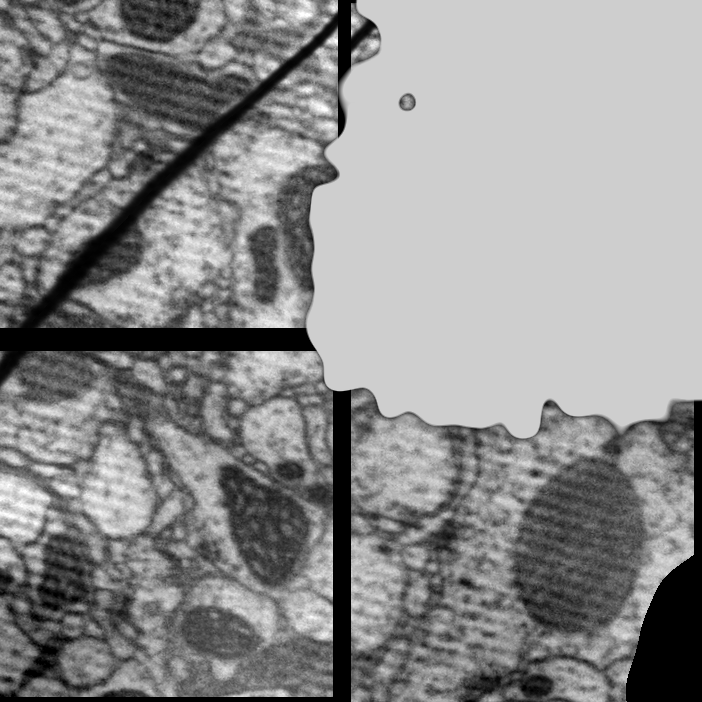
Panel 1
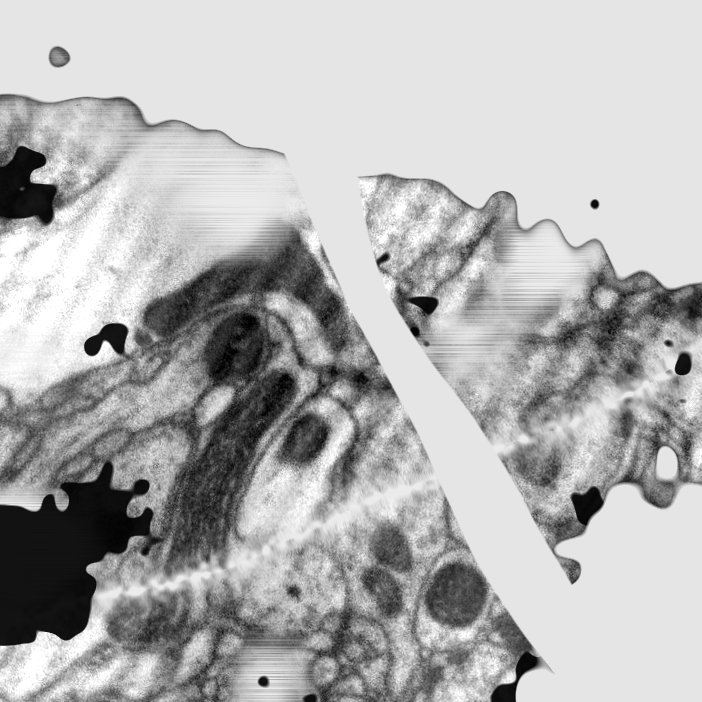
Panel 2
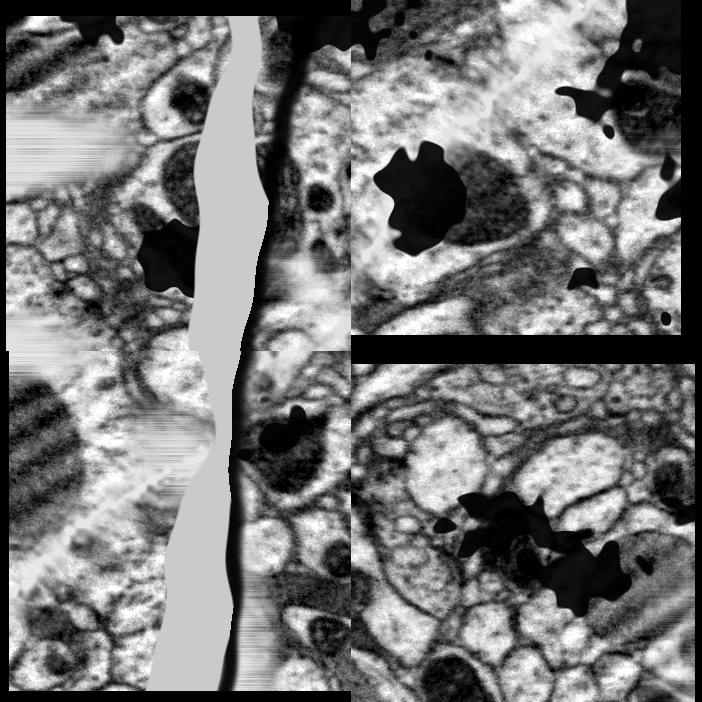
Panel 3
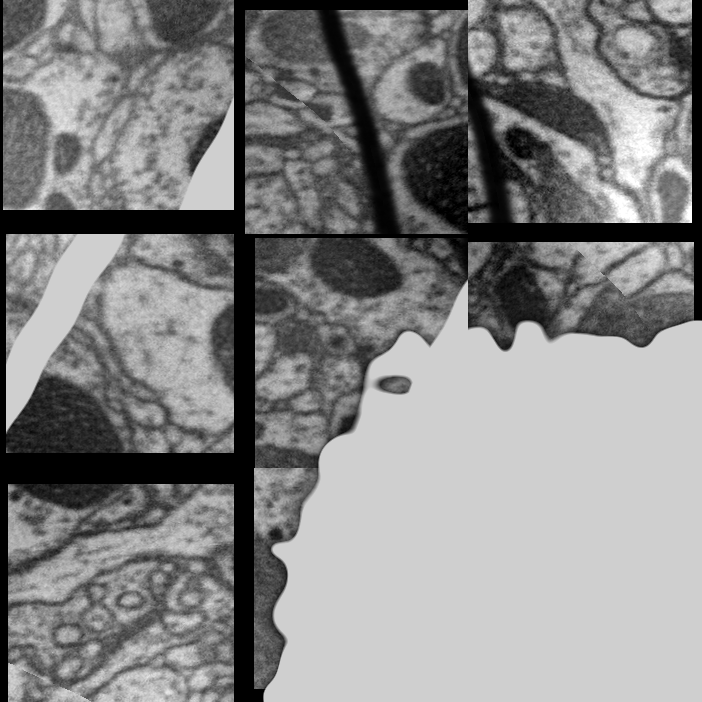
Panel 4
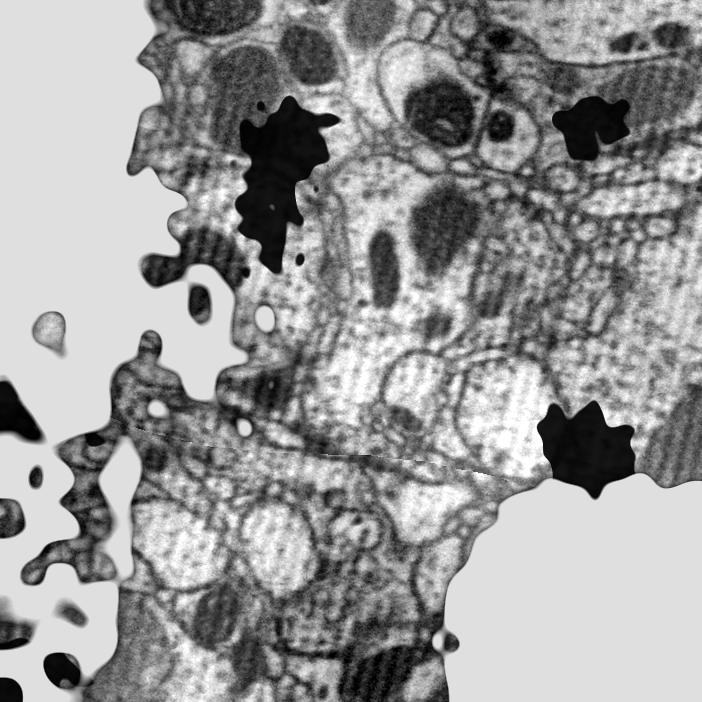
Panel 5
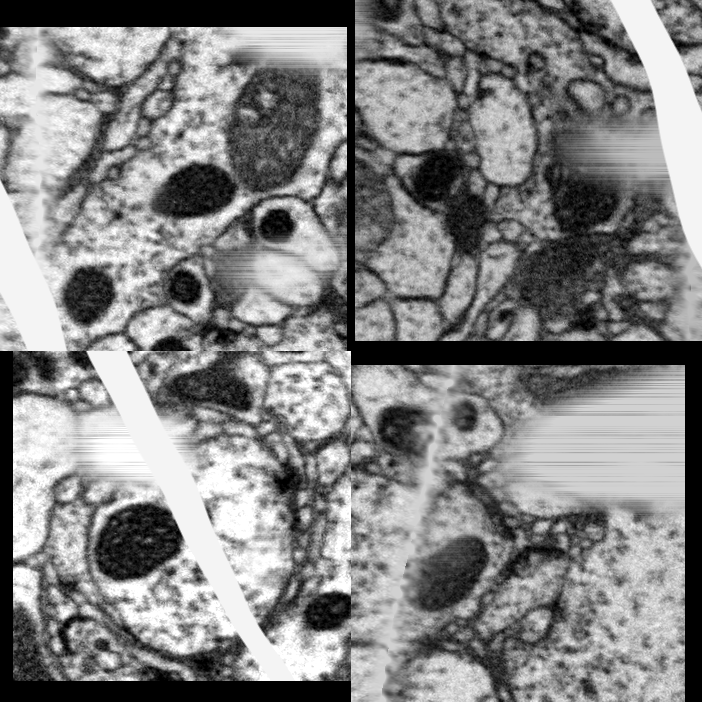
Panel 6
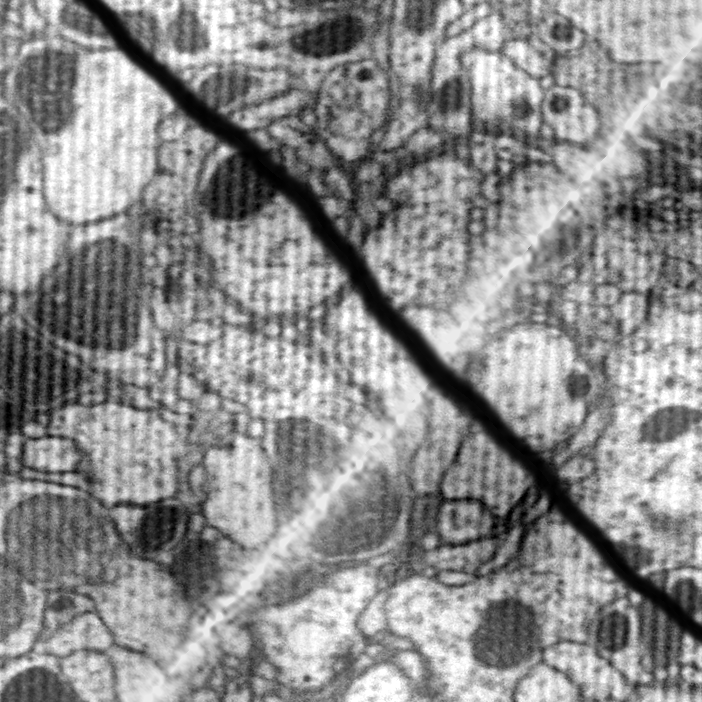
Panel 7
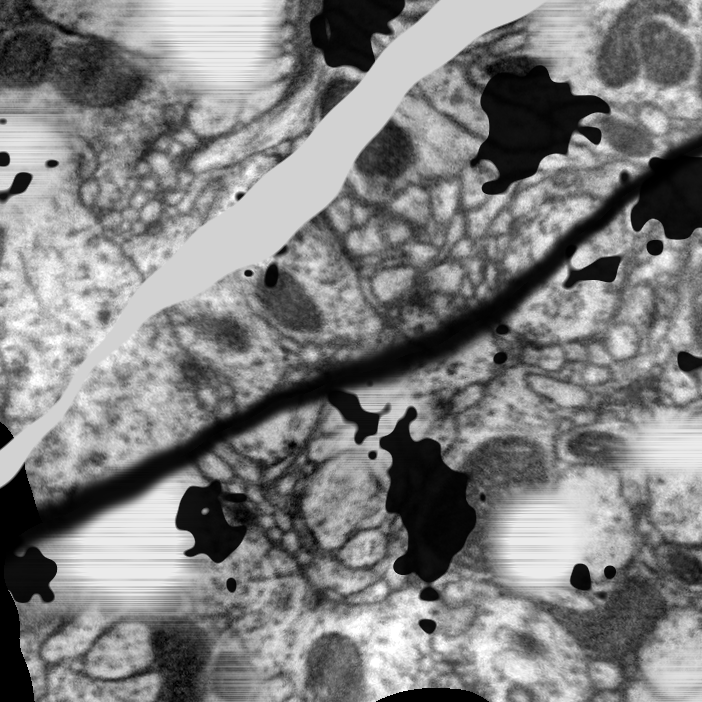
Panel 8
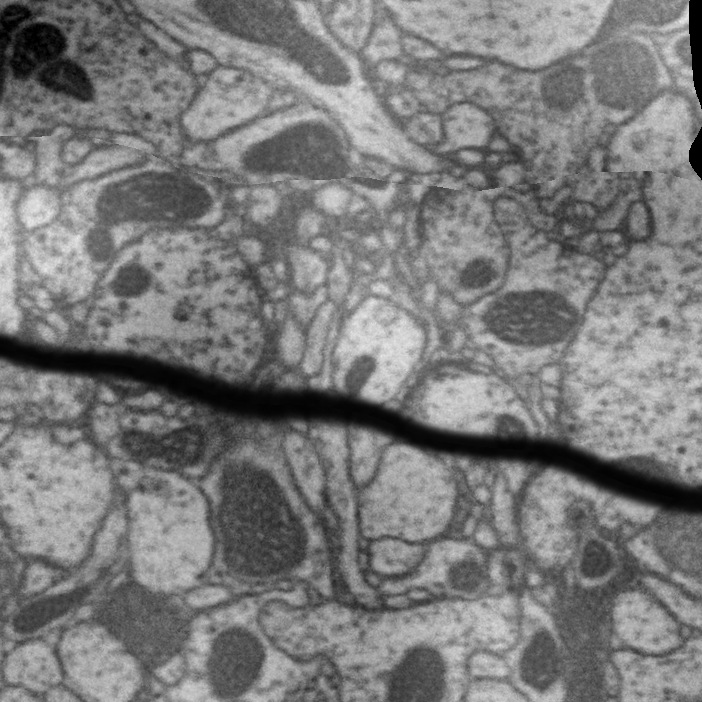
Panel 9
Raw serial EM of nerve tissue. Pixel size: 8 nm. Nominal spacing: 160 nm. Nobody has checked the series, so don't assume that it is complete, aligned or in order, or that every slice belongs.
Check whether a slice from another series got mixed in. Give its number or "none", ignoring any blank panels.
2

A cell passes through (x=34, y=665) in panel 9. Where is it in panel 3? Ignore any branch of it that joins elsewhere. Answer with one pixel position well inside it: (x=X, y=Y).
(x=615, y=678)

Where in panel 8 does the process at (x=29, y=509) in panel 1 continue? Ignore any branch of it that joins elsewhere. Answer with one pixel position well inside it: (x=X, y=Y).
(x=701, y=489)

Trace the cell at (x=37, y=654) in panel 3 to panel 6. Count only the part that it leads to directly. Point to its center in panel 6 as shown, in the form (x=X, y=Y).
(x=259, y=308)

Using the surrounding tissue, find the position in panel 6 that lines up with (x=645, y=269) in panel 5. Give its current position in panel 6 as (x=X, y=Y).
(x=582, y=572)

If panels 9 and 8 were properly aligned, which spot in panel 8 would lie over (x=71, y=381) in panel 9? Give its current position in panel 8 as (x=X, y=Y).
(x=677, y=382)

